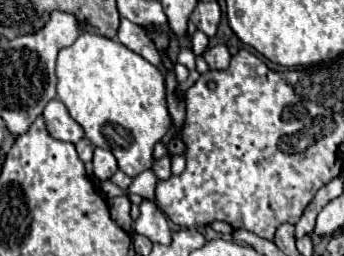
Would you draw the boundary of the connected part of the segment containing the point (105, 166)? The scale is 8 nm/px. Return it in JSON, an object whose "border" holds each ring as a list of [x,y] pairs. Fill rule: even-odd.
{"border":[[[95,148],[93,170],[99,180],[109,180],[117,172],[117,160],[115,160],[113,152],[105,150],[105,148]]]}

